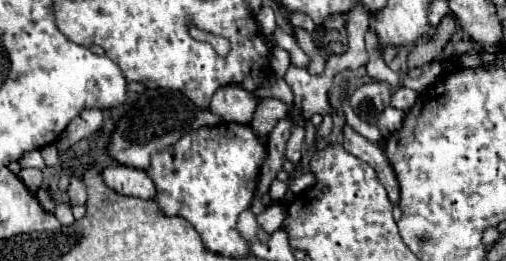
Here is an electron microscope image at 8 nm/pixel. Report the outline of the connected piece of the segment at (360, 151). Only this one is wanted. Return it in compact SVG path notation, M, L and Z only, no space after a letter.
M350 124L344 126L344 142L342 142L342 146L344 146L346 152L350 152L350 154L358 156L360 160L368 162L378 172L378 178L384 184L384 188L386 188L386 192L390 196L390 202L396 204L398 198L400 198L400 188L398 188L398 180L394 176L394 170L392 170L384 150L374 146L370 140L360 136L358 132L354 132Z

